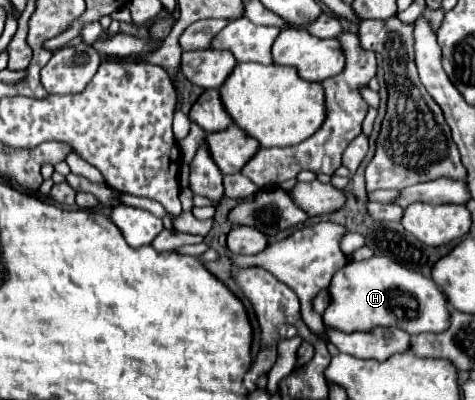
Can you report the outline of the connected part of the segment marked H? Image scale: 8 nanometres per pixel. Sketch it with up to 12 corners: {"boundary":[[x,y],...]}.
{"boundary":[[388,257],[336,271],[324,325],[444,331],[436,283]]}

